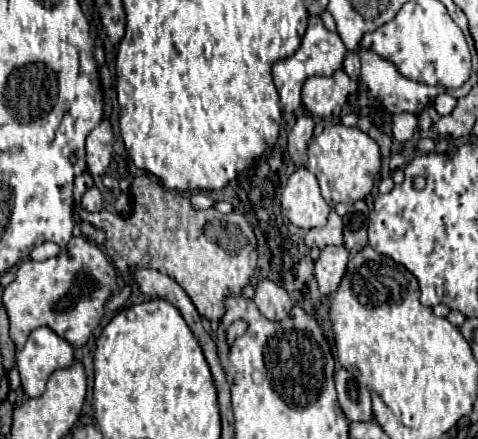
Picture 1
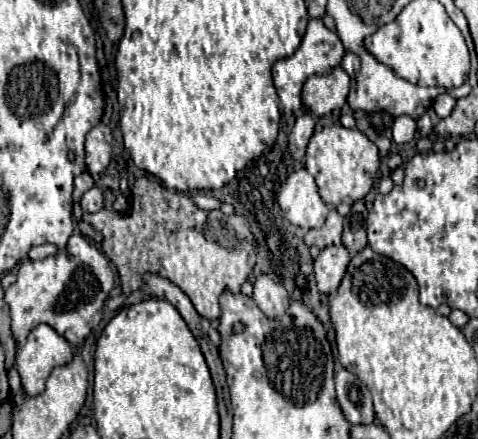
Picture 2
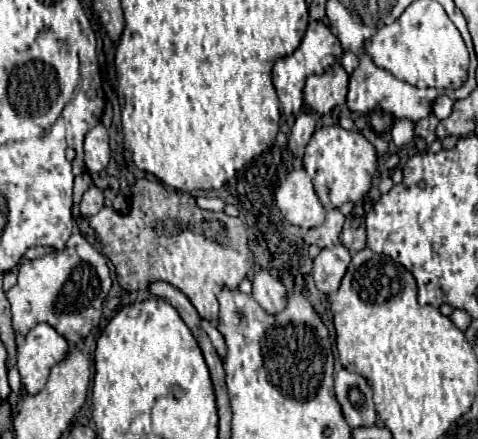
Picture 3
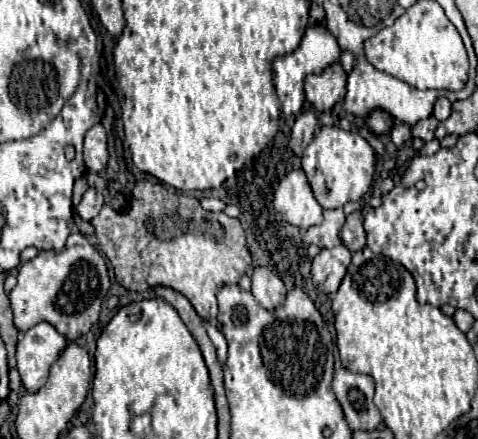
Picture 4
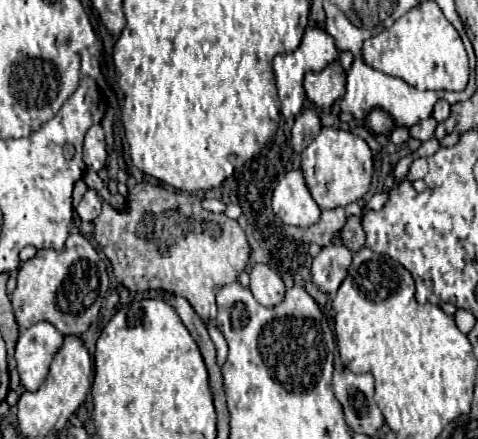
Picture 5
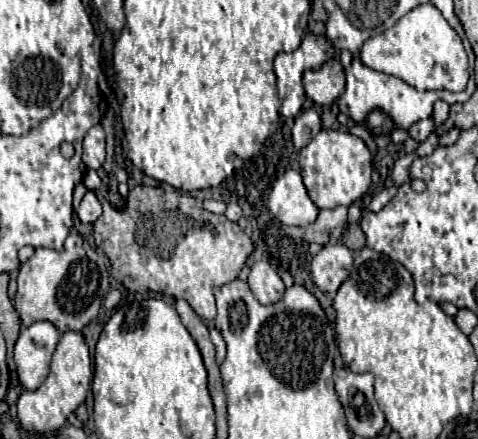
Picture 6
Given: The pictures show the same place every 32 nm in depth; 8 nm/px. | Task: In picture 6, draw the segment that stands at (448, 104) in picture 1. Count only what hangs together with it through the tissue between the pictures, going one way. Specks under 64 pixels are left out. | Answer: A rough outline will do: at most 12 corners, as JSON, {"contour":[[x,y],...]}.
{"contour":[[444,100],[434,102],[432,118],[436,128],[448,120],[448,106]]}

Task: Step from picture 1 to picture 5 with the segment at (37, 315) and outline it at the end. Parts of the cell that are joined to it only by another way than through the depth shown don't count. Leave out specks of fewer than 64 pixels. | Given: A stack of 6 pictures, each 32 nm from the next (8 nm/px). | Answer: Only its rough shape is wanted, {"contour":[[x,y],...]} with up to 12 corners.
{"contour":[[78,230],[38,250],[12,294],[18,326],[82,334],[110,280]]}

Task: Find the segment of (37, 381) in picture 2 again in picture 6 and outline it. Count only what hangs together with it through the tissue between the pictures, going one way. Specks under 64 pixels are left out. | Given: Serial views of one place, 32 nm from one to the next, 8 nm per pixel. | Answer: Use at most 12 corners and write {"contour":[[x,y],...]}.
{"contour":[[50,322],[22,328],[14,346],[18,380],[46,380],[60,332]]}

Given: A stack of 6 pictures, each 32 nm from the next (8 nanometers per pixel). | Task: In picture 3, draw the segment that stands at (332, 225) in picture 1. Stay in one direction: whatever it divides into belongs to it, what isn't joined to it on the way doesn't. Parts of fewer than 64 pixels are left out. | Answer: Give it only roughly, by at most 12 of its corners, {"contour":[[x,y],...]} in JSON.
{"contour":[[328,210],[324,224],[310,228],[306,244],[332,248],[340,244],[344,214]]}

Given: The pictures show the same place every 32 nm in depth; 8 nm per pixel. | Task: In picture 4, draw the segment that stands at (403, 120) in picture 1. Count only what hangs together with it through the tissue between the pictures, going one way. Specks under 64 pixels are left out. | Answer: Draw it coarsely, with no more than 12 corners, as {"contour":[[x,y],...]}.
{"contour":[[396,124],[392,128],[392,142],[402,146],[412,140],[408,124]]}

